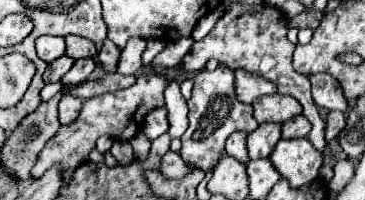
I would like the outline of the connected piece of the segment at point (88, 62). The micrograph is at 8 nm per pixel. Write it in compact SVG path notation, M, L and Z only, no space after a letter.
M79 59L79 61L75 61L73 69L67 75L63 75L61 81L65 85L79 85L79 83L83 83L83 81L89 79L89 75L93 73L93 69L95 69L95 61L93 59Z

